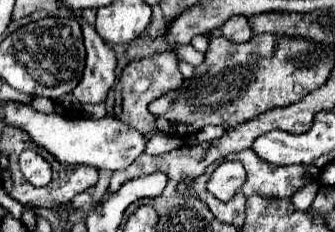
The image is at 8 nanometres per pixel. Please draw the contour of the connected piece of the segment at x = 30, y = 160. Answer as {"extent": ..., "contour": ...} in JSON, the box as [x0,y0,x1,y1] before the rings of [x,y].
{"extent":[19,150,51,186],"contour":[[[23,150],[19,156],[19,166],[23,176],[33,186],[47,186],[51,182],[51,164],[45,162],[37,152]]]}

